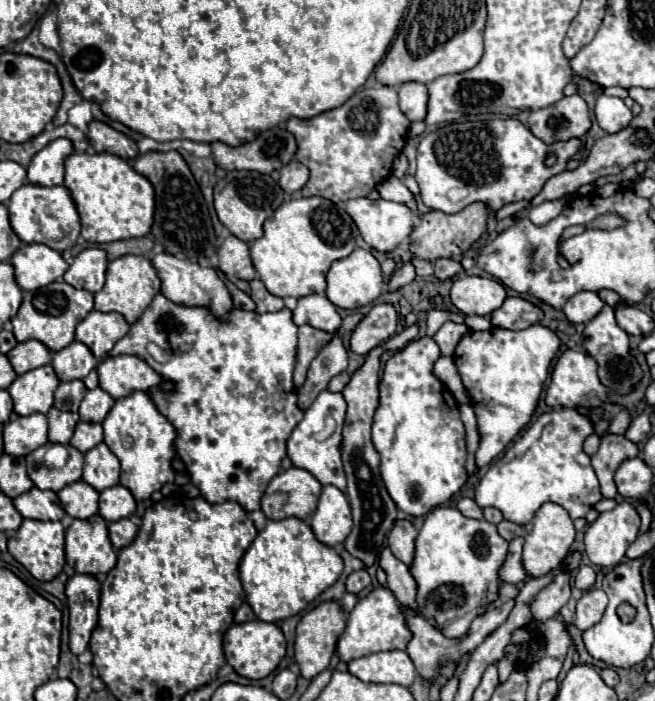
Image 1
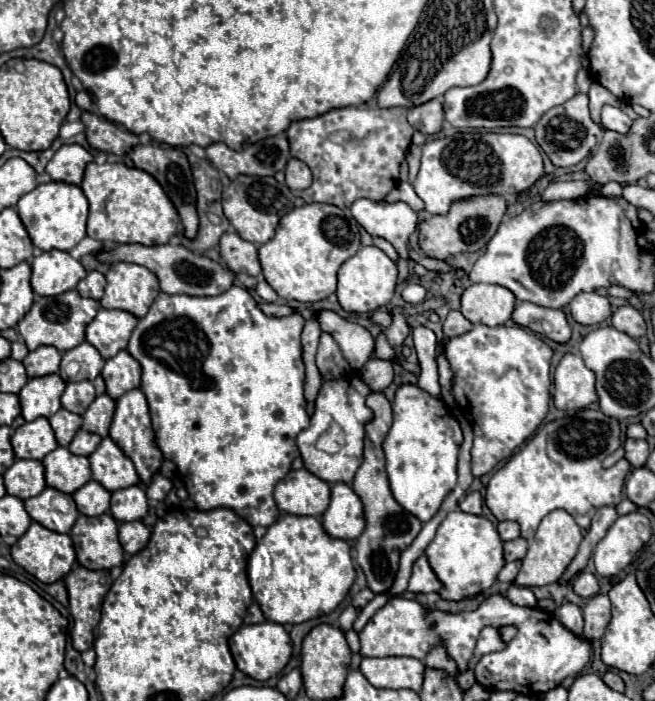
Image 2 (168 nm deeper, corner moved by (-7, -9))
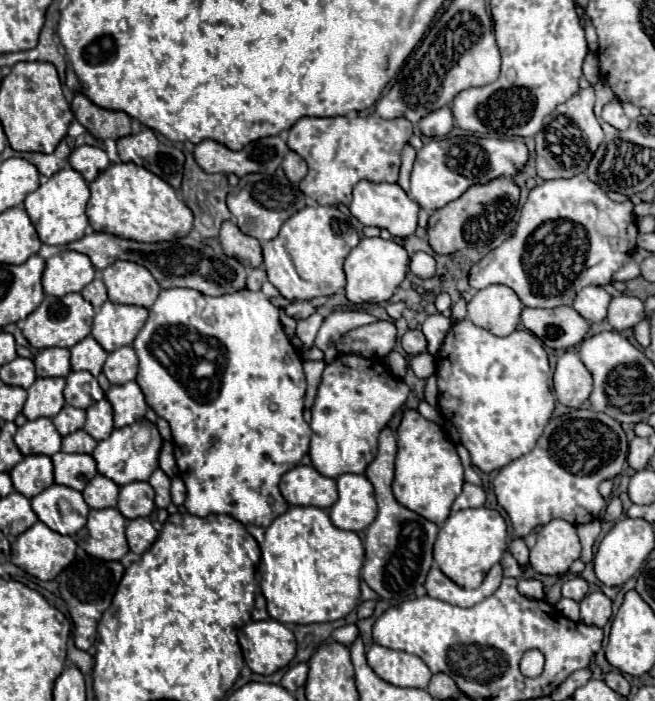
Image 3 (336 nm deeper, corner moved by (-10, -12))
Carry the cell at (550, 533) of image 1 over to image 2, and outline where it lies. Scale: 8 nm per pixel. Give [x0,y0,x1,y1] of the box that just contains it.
[513,509,583,587]

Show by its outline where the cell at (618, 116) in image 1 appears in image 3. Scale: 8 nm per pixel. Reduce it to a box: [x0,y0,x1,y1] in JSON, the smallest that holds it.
[600,100,630,130]

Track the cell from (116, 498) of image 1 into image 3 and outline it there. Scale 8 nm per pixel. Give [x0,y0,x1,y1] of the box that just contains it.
[118,482,154,520]

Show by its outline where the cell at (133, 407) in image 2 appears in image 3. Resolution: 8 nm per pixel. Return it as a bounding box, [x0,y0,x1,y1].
[106,380,146,428]

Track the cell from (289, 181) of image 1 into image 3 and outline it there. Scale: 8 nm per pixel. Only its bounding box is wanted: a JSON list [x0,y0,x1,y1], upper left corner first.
[282,152,308,182]

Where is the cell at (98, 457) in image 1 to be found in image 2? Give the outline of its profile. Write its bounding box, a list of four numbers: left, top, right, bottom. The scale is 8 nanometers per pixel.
[89,437,139,493]

